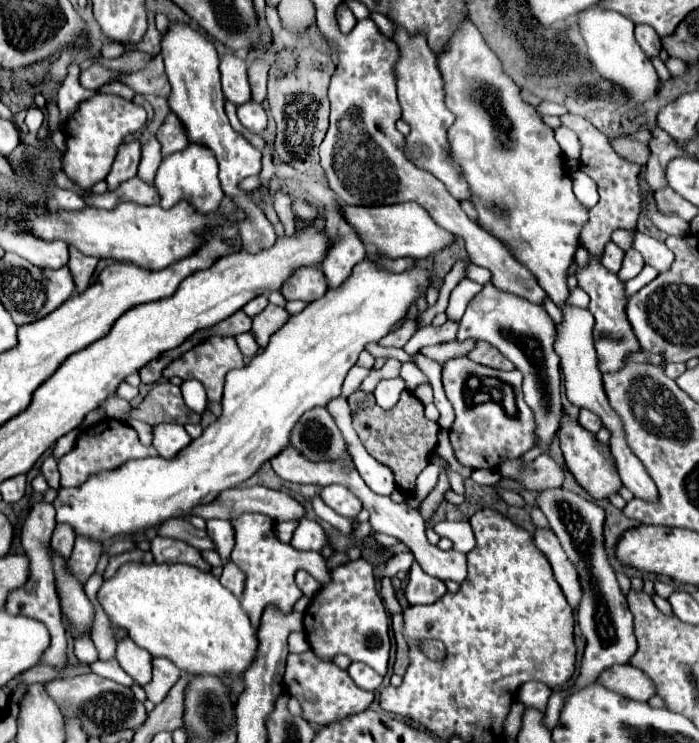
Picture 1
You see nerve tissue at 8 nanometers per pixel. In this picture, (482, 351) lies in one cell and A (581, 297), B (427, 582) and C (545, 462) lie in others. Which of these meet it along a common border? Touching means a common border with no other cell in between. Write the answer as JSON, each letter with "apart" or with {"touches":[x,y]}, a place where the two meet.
{"A":"apart","B":"apart","C":"apart"}

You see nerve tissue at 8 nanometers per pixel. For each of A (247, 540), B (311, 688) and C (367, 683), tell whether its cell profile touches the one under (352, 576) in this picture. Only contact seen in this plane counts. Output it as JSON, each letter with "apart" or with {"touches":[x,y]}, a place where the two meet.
{"A":{"touches":[328,581]},"B":{"touches":[319,658]},"C":{"touches":[369,667]}}

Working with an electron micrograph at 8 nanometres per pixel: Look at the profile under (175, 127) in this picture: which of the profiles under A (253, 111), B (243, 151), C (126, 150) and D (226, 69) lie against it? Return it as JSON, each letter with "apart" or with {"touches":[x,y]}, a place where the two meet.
{"A":"apart","B":{"touches":[183,125]},"C":"apart","D":"apart"}

